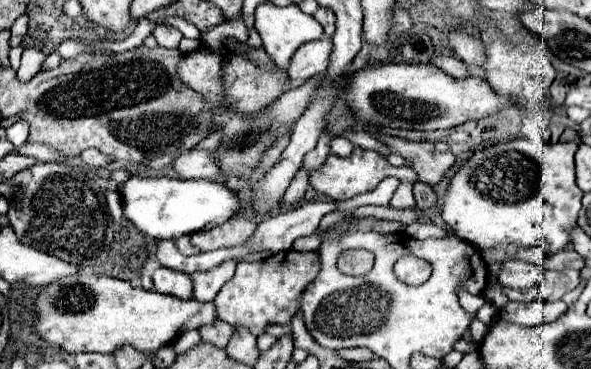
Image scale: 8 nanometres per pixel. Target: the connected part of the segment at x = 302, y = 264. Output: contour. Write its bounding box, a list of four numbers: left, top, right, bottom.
[214,250,320,336]

